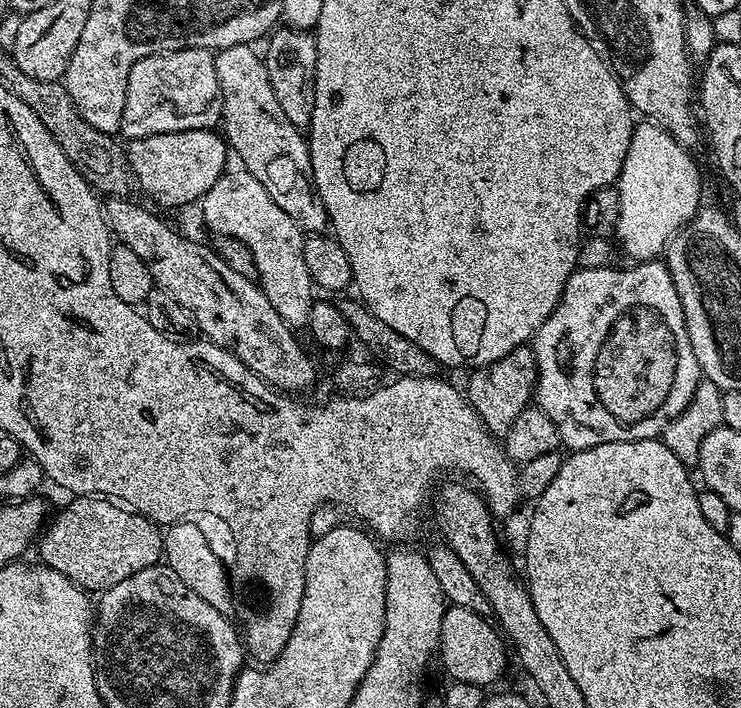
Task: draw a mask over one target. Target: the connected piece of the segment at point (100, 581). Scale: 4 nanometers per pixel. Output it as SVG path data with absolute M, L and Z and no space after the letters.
M72 496L69 501L39 537L38 560L45 568L66 574L89 594L99 594L126 582L138 570L155 568L161 563L165 535L161 525L111 498Z

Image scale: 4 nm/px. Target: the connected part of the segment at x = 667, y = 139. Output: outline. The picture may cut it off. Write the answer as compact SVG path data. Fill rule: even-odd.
M640 122L633 127L630 150L626 150L626 162L622 162L620 177L614 185L618 190L618 220L614 240L618 248L620 243L629 261L657 259L665 251L668 241L700 211L700 168L692 161L692 155L689 149L682 147L666 129L659 128L657 124Z

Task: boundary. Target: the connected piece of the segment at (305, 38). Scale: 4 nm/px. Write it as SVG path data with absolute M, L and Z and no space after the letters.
M280 26L267 37L268 45L262 48L266 74L270 74L270 86L282 105L286 118L301 130L312 127L314 118L314 82L316 81L316 37L303 28Z

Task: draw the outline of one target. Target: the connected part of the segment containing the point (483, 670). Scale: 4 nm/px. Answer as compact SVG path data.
M445 607L438 645L438 660L444 663L444 668L452 675L453 681L489 686L488 684L494 683L503 674L504 667L508 664L508 656L510 660L505 637L491 619L480 617L472 610Z

